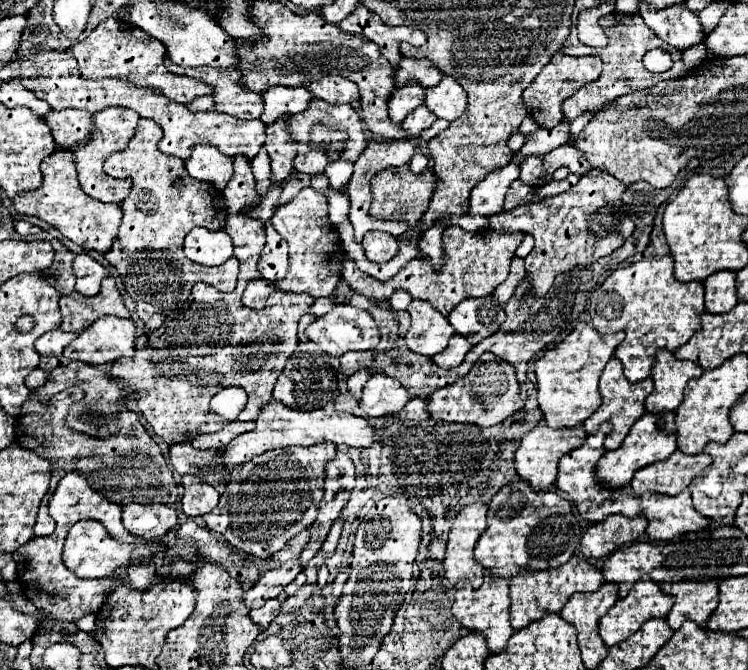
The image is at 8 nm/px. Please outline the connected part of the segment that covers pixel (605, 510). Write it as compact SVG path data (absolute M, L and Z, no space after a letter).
M584 442L580 448L562 456L558 462L556 486L558 486L558 490L564 492L566 500L576 504L576 508L584 520L602 522L602 518L608 518L610 514L622 514L626 518L644 516L648 520L648 528L646 528L648 538L662 540L662 542L668 542L680 534L692 534L698 530L706 530L710 526L710 520L694 510L690 490L684 490L678 496L652 494L652 492L642 494L642 496L632 496L626 490L608 490L606 486L602 486L594 476L594 466L604 452L606 452L604 448L592 448L588 442Z

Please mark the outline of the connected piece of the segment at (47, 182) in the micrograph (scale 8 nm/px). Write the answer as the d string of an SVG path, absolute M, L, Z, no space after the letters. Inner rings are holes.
M56 150L54 154L42 160L42 186L30 194L20 194L14 200L14 206L20 214L34 216L54 226L64 238L80 244L86 250L108 252L120 226L122 210L118 204L102 204L90 196L86 196L78 184L78 172L74 154L70 150Z

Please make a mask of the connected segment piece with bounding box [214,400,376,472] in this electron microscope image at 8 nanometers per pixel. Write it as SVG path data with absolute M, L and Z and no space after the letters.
M270 400L266 406L262 406L260 416L256 418L256 428L248 434L242 434L230 442L224 450L220 450L218 458L214 458L214 468L224 466L226 472L236 470L238 466L250 462L250 458L264 454L274 448L284 448L284 446L314 446L322 442L332 442L336 446L350 446L350 448L368 448L376 442L376 428L366 420L358 418L346 412L328 412L328 410L310 410L310 412L300 412L300 410L290 410L282 402Z

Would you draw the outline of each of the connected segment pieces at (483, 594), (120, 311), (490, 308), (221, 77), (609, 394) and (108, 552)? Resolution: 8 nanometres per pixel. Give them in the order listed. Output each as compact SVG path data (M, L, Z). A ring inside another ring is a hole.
M484 570L484 584L474 590L472 586L464 586L460 590L456 590L456 600L452 604L452 614L456 616L456 620L472 632L480 632L486 642L488 642L488 650L490 654L498 654L506 648L510 636L514 634L514 628L510 626L508 620L508 608L510 608L510 596L508 596L508 580L506 578L492 578L488 570Z
M108 276L102 282L100 294L96 294L92 298L86 298L78 292L74 292L70 296L62 296L60 298L60 310L62 310L60 328L70 330L70 332L82 332L92 322L96 322L98 318L102 318L106 314L114 314L114 316L120 316L120 318L130 318L130 312L126 310L112 276Z
M482 296L460 302L448 320L460 336L464 336L470 344L478 344L486 336L498 332L506 314L494 296Z
M166 58L166 68L172 74L178 76L190 76L190 78L198 78L200 82L206 82L212 88L212 96L214 96L214 108L230 114L234 118L240 120L254 120L260 118L262 114L262 96L254 94L254 92L246 92L240 84L238 84L238 72L234 72L234 68L182 68L170 62L170 58Z
M612 358L612 360L606 364L606 368L604 368L604 372L602 372L602 378L600 378L602 404L600 404L600 408L584 422L586 434L594 434L602 422L610 422L610 424L612 424L612 432L606 436L604 448L606 448L606 450L614 450L614 448L622 446L622 442L624 442L624 438L628 436L632 424L646 412L646 410L644 410L644 400L646 400L646 396L650 394L650 390L654 390L652 378L646 378L646 380L638 382L638 384L632 384L632 382L628 382L628 380L624 378L622 362L620 362L618 358Z
M80 520L70 528L66 544L63 550L63 562L66 566L70 566L70 570L78 576L78 578L106 578L108 574L112 574L114 570L118 570L120 566L130 566L130 564L144 564L148 566L150 562L162 562L166 558L166 550L164 546L160 546L156 540L154 542L142 542L138 540L136 544L124 544L118 542L114 538L110 538L110 534L104 530L104 526L96 520Z

